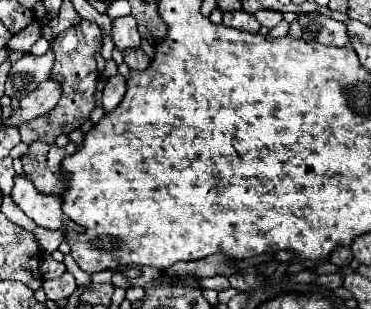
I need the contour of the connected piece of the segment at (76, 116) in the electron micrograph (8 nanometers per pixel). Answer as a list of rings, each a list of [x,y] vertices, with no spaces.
[[[81,20],[79,24],[61,32],[53,40],[55,66],[53,66],[53,76],[51,78],[57,78],[57,82],[61,82],[63,94],[61,94],[59,104],[53,110],[49,110],[45,116],[37,116],[35,120],[31,120],[23,128],[19,128],[21,140],[25,144],[31,144],[35,140],[41,140],[45,144],[53,144],[59,134],[71,134],[73,130],[81,128],[87,122],[91,110],[95,108],[93,94],[95,94],[97,78],[99,78],[95,58],[101,52],[101,46],[103,46],[101,28],[91,20]]]

